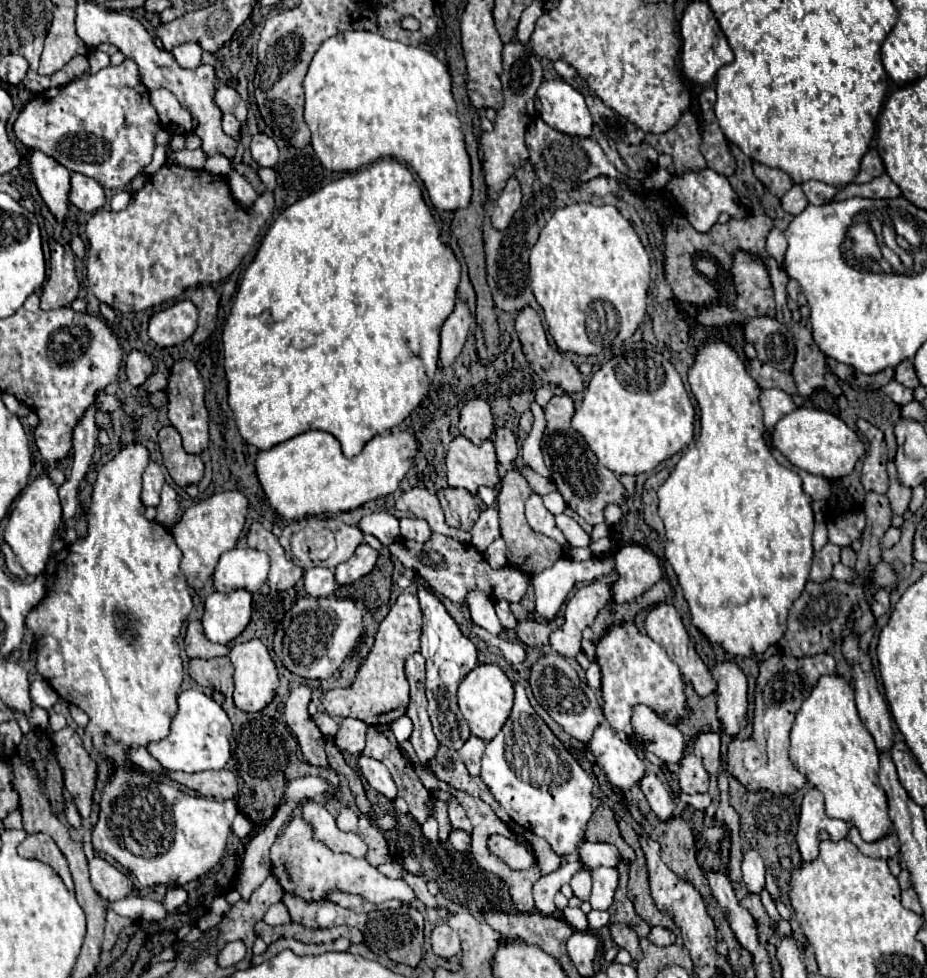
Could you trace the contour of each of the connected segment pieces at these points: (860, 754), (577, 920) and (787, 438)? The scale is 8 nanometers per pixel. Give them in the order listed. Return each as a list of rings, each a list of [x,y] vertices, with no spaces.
[[[837,673],[819,677],[811,695],[797,711],[789,757],[795,769],[825,795],[825,811],[829,817],[855,825],[865,841],[877,841],[893,831],[887,815],[887,797],[877,781],[879,751],[859,719],[853,687],[845,677]]]
[[[567,907],[563,911],[563,917],[565,921],[575,929],[575,931],[587,931],[587,917],[581,909],[573,909],[573,907]]]
[[[797,407],[795,411],[781,417],[773,427],[771,439],[773,439],[771,441],[773,447],[779,449],[781,455],[787,461],[791,461],[795,467],[827,479],[849,475],[857,459],[865,453],[865,445],[859,441],[855,431],[849,429],[839,417],[809,407]]]

